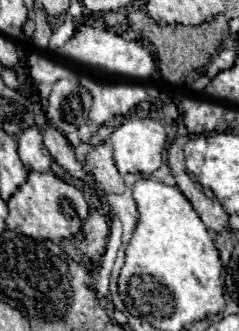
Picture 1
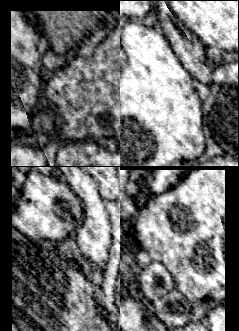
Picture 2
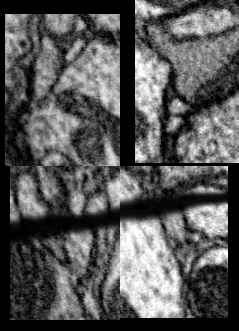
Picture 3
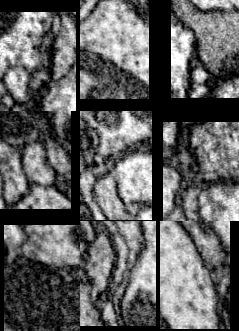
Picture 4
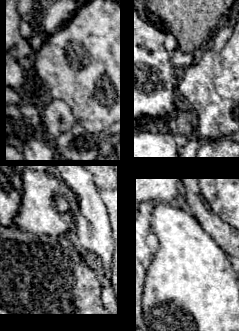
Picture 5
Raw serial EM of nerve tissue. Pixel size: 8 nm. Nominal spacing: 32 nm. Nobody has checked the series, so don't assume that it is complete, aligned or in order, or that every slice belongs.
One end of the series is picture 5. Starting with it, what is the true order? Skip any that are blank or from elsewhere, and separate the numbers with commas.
5, 2, 1, 4, 3

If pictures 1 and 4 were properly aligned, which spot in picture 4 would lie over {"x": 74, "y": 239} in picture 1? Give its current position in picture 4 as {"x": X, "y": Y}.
{"x": 81, "y": 260}

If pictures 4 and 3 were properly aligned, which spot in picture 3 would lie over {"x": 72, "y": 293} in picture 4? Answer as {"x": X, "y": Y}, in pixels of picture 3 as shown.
{"x": 44, "y": 265}

